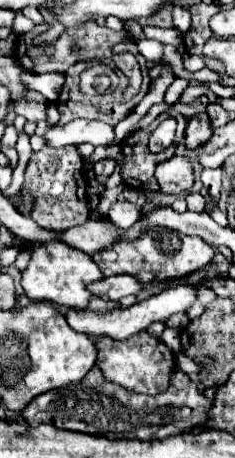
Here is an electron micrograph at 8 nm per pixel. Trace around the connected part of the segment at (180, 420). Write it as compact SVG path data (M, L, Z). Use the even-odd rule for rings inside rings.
M93 367L79 385L63 387L59 391L47 391L35 397L23 411L23 419L35 427L41 423L49 423L59 429L81 431L89 435L101 435L107 439L165 439L181 433L185 427L199 427L207 423L209 397L205 397L197 385L177 369L171 375L171 385L163 395L135 395L125 391L123 387L107 381L99 367Z

